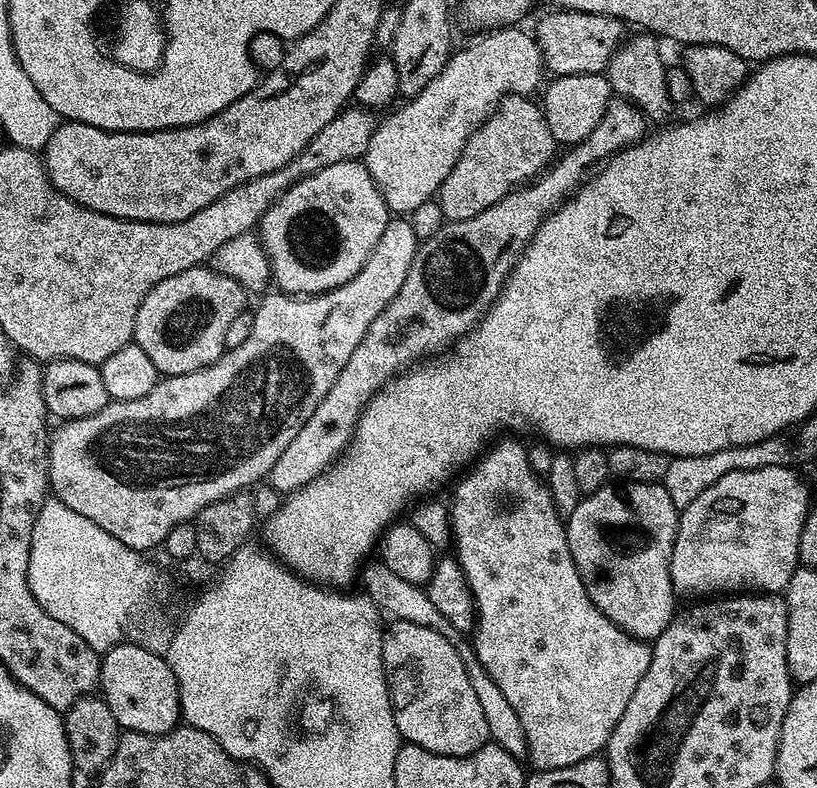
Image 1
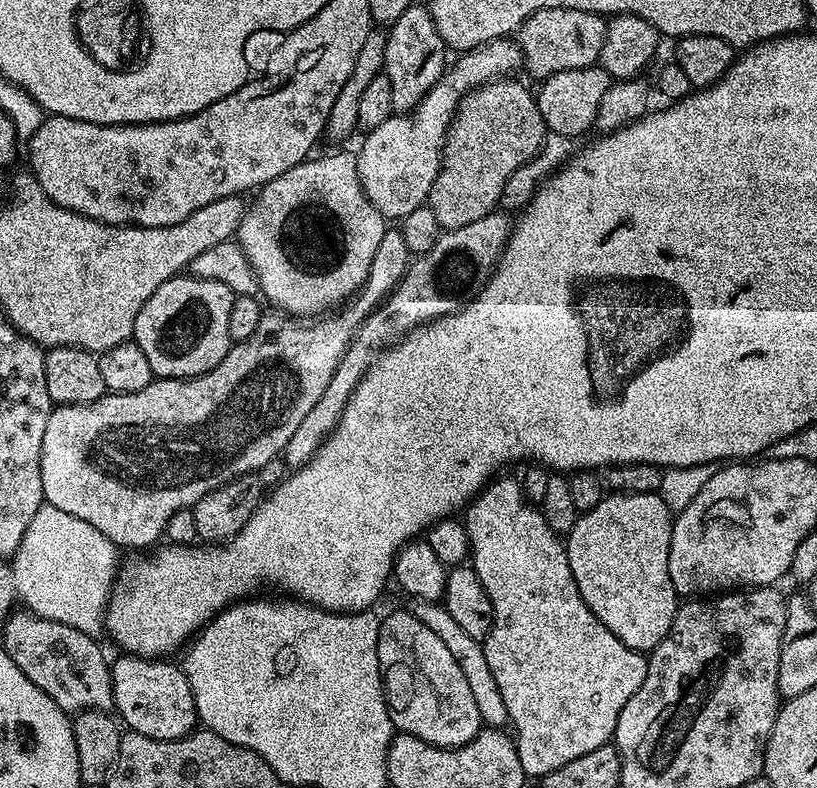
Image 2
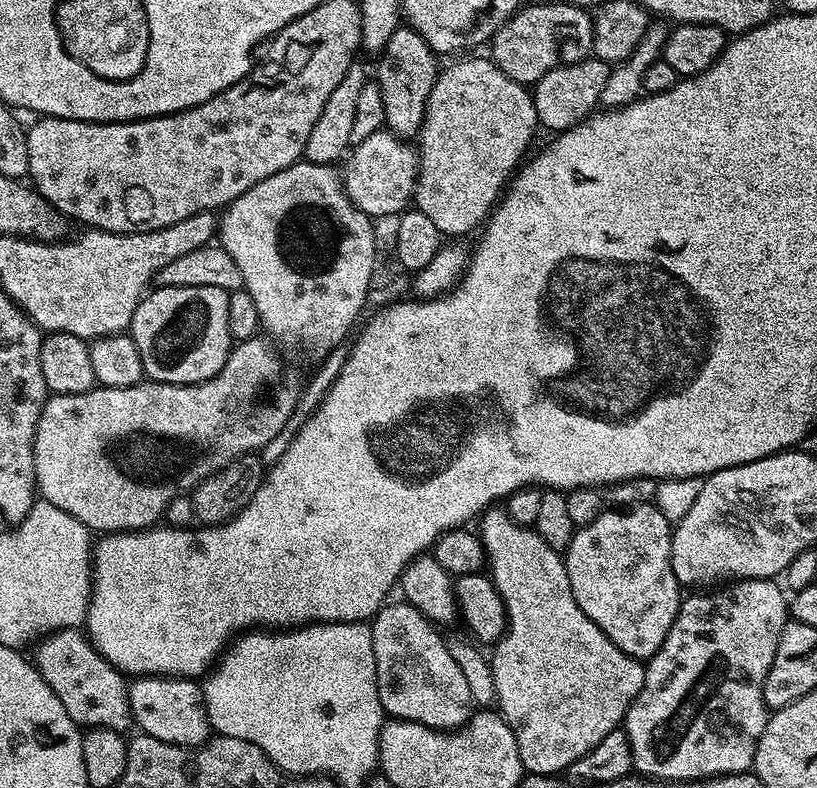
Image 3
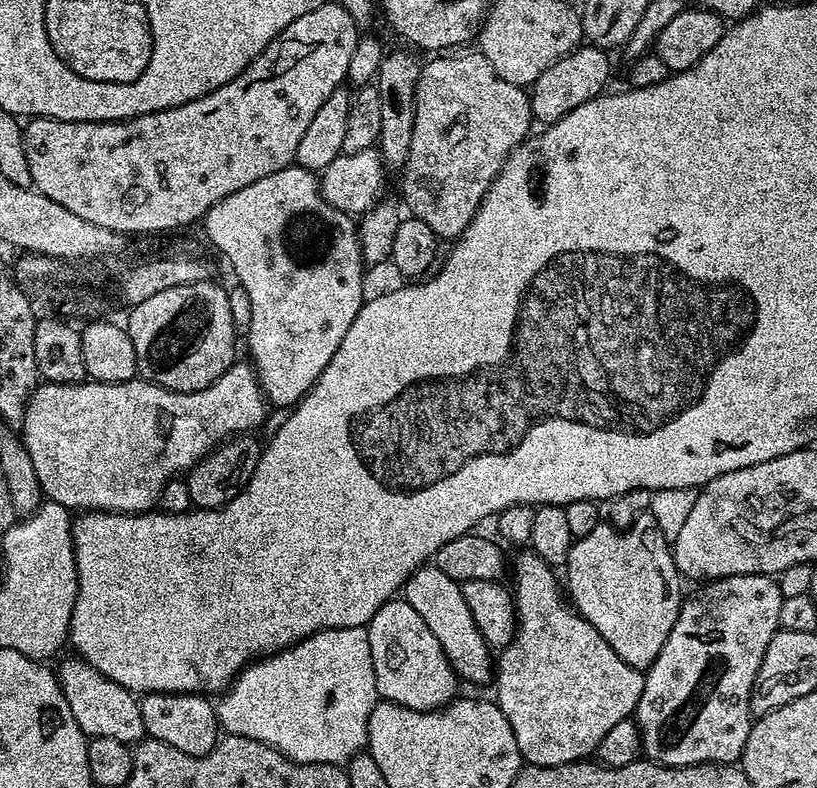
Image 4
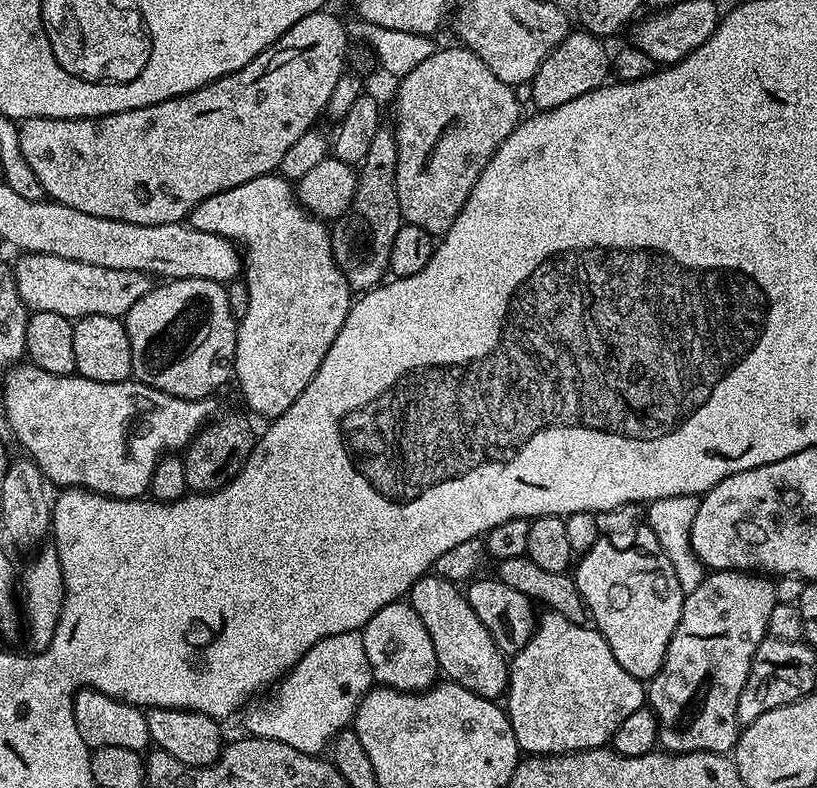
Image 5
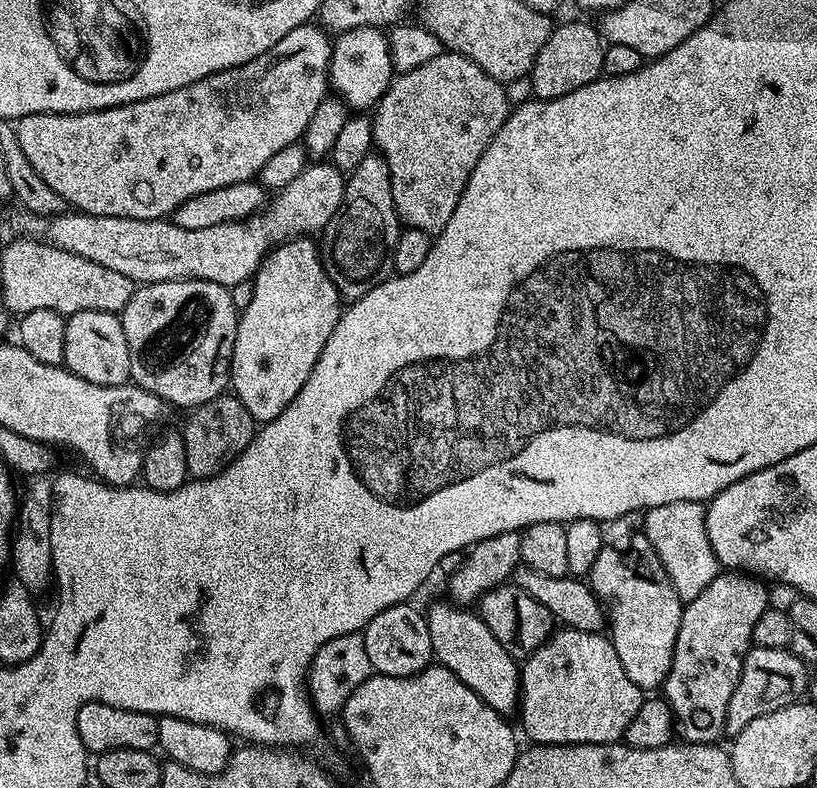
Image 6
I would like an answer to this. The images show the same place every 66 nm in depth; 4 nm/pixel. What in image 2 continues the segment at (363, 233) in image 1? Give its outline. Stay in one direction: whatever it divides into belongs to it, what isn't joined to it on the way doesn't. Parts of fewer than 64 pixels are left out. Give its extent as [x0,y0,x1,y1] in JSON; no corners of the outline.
[238,151,386,318]

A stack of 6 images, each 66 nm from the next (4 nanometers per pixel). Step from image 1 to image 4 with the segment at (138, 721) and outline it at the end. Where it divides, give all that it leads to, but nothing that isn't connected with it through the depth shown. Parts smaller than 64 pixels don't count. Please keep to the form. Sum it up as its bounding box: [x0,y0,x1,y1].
[139,692,222,754]

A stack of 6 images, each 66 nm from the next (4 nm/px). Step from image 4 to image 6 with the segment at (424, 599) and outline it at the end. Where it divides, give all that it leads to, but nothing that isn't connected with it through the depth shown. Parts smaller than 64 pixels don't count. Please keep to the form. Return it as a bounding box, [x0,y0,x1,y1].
[426,604,520,713]

